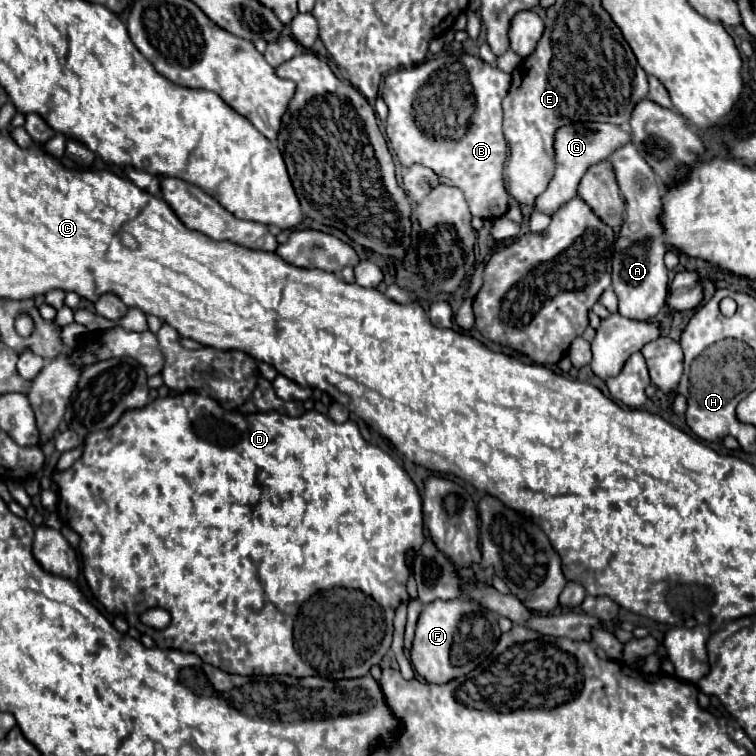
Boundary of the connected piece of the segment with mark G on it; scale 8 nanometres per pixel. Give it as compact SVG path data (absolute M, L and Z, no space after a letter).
M579 122L579 124L567 124L563 128L559 128L555 134L555 160L557 160L555 176L549 182L547 190L537 196L535 208L539 208L545 214L557 212L565 202L569 202L571 198L577 196L577 186L579 186L583 174L587 172L587 168L609 158L617 148L621 148L629 140L631 140L631 132L621 126L615 126L615 124L599 124L599 122L583 124L583 122Z

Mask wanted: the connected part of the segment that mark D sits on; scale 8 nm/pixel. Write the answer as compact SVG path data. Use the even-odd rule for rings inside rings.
M195 392L173 394L157 398L141 410L129 410L129 414L123 414L115 426L89 434L89 438L85 438L83 456L69 470L61 474L55 472L53 478L59 486L57 512L61 520L81 536L79 550L83 556L83 572L93 596L109 614L123 614L129 626L135 626L141 634L149 634L159 648L195 652L203 662L209 662L229 674L293 674L297 678L321 676L329 680L361 678L369 674L369 668L379 664L391 648L395 610L401 602L409 600L407 580L413 570L407 566L407 554L411 550L419 552L425 542L421 496L411 476L387 452L363 440L355 422L349 420L337 424L315 410L297 418L279 412L239 414L223 410L209 396L199 396ZM305 600L307 618L301 618ZM149 608L165 608L171 614L169 626L153 630L151 626L139 624L139 614Z

